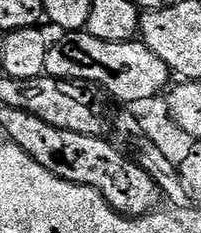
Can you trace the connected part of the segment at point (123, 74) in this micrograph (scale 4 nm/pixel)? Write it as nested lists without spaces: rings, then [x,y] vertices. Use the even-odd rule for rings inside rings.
[[[86,31],[68,33],[60,38],[56,45],[54,42],[47,50],[46,76],[100,85],[109,96],[122,101],[124,106],[129,106],[137,99],[166,94],[172,84],[170,67],[158,55],[153,55],[142,39],[109,43],[105,39],[93,39],[93,35]]]

